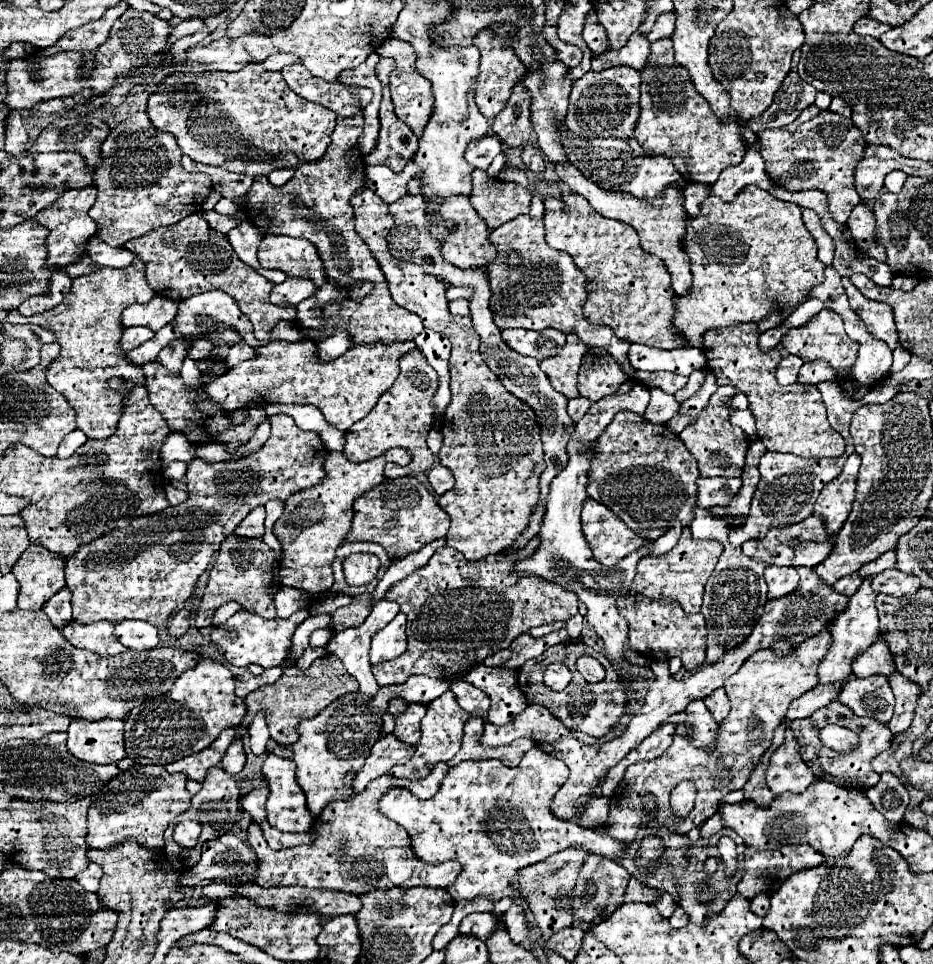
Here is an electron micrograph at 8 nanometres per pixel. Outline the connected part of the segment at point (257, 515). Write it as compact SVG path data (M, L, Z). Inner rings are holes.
M255 508L255 512L251 512L237 528L235 528L235 534L237 536L247 536L247 538L261 538L263 532L265 532L265 508Z

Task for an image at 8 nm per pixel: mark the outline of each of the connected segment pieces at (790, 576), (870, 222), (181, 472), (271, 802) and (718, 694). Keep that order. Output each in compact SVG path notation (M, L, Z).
M767 566L765 568L765 582L769 586L769 600L777 600L787 596L789 592L797 590L799 574L795 568L789 566Z
M857 204L847 220L847 226L855 238L855 242L867 250L867 254L875 260L885 260L885 250L875 244L875 218L867 204Z
M171 462L165 470L163 470L163 476L167 480L181 480L187 472L187 464L185 462Z
M267 752L261 770L263 770L265 778L269 780L269 792L271 792L267 798L267 804L265 804L267 822L281 832L307 832L311 828L313 816L305 804L305 792L301 792L301 788L297 788L293 760Z
M717 688L713 694L709 694L705 700L705 706L709 708L709 712L713 714L713 718L717 722L725 720L725 716L729 714L729 696L725 694L725 688Z

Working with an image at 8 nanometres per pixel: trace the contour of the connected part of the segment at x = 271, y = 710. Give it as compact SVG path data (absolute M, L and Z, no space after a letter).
M325 654L321 658L317 658L311 668L307 670L299 670L297 666L289 666L283 670L281 678L273 684L265 684L257 690L253 690L251 694L245 696L245 704L247 704L247 716L243 718L245 724L251 722L251 718L255 716L257 710L265 712L265 720L269 724L269 732L271 738L277 740L279 744L293 744L297 740L297 720L301 718L313 718L317 716L317 712L321 712L321 708L329 706L335 698L347 694L347 692L355 692L359 688L357 680L353 680L353 676L349 676L349 672L345 672L345 666L341 664L341 660L337 660L333 654Z

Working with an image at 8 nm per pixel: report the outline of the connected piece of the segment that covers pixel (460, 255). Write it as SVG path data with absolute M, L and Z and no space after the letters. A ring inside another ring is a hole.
M413 178L409 180L407 184L407 194L411 196L423 196L425 204L427 204L427 214L429 218L433 220L451 220L455 222L455 230L449 234L447 238L447 248L445 248L445 258L451 260L455 266L459 268L483 268L489 260L495 258L495 248L493 244L489 242L489 228L485 224L485 220L481 220L481 216L475 214L471 202L467 196L449 196L449 198L443 198L443 200L431 200L423 194L423 186L421 186L421 180Z

